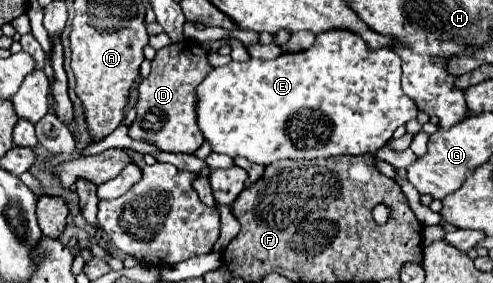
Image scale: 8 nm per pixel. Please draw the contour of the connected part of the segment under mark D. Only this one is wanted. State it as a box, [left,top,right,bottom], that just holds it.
[129,40,213,154]

